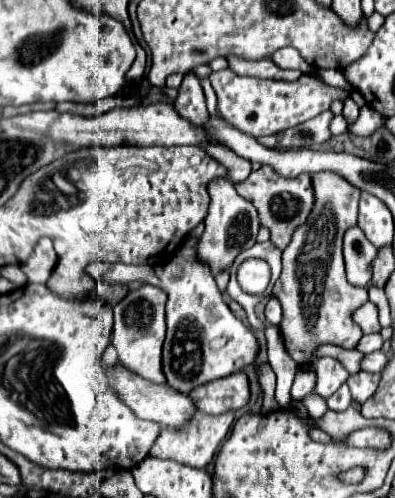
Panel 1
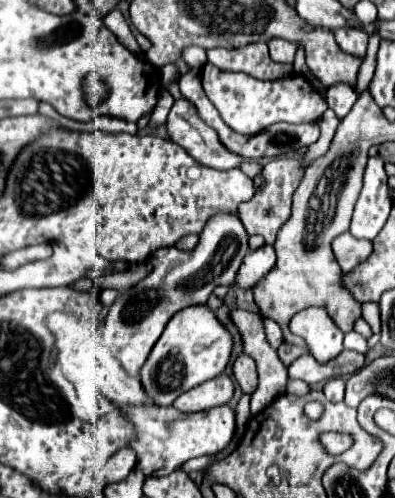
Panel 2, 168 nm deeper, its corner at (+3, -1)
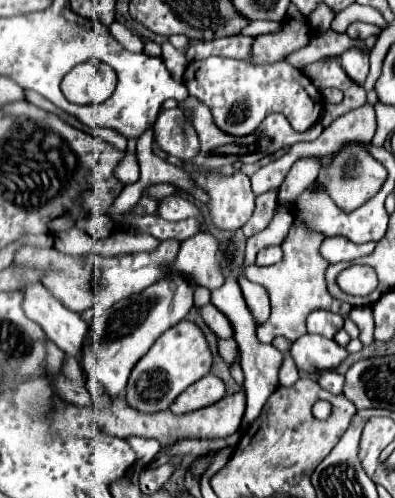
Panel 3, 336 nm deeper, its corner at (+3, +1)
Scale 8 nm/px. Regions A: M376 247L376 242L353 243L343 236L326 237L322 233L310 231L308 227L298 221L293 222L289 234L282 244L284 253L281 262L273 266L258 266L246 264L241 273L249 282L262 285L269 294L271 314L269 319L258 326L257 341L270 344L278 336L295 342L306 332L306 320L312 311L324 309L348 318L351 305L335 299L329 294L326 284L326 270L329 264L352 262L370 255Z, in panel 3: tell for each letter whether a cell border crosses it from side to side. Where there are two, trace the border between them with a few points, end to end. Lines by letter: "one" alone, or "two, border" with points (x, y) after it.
A: two, border (324, 238), (320, 244), (319, 252), (330, 263)

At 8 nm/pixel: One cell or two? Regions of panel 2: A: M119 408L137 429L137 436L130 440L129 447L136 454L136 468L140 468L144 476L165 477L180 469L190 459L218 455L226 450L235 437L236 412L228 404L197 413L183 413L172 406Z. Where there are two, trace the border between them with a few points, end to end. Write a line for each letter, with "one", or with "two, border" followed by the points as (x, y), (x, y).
A: one

